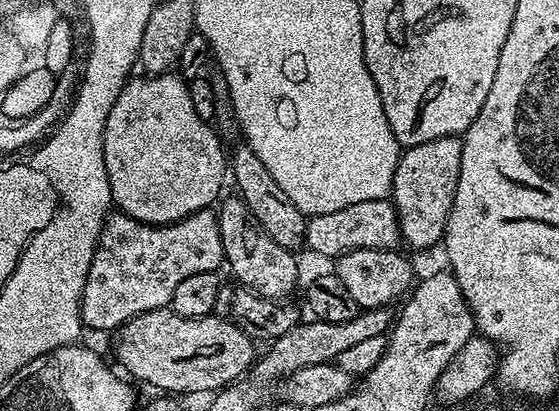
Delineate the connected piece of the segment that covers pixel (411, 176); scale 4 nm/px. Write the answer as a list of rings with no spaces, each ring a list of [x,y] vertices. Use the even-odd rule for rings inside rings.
[[[460,137],[430,139],[430,143],[407,146],[394,171],[390,200],[398,214],[398,233],[416,249],[428,249],[439,242],[458,191],[462,167],[463,140]]]

